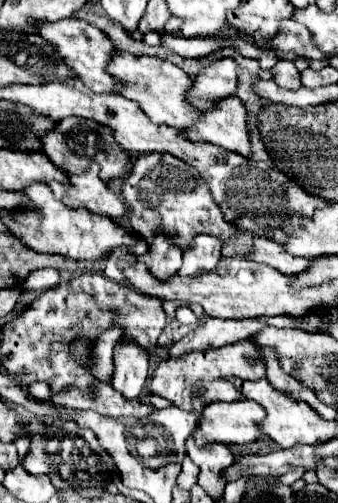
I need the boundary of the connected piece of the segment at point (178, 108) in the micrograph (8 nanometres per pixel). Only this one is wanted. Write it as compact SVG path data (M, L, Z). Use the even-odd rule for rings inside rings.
M114 52L114 60L110 62L110 74L118 76L118 80L126 84L122 94L138 102L152 122L166 124L176 130L186 130L200 120L200 110L188 102L194 78L184 74L176 64L150 56L132 56L126 52Z

